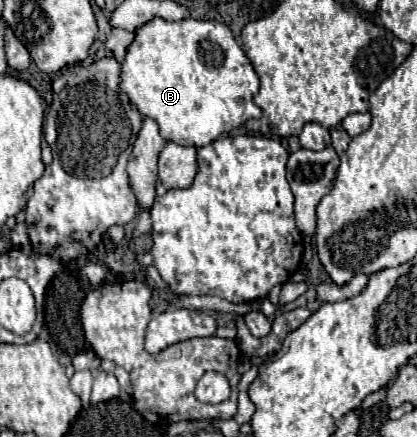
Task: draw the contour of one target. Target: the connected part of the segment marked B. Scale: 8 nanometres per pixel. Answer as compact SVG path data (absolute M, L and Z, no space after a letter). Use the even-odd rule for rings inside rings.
M152 18L136 30L136 36L126 50L126 58L120 68L120 90L128 94L130 102L144 118L152 118L166 140L180 146L206 146L218 136L240 128L250 118L260 118L262 110L254 104L254 94L258 92L258 76L234 40L232 30L214 20L194 20L184 18L178 22L168 22L162 18Z

